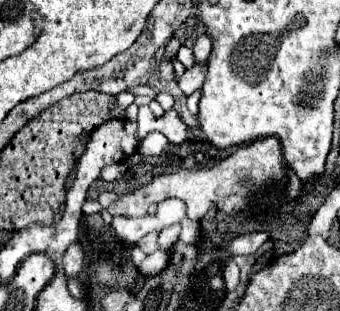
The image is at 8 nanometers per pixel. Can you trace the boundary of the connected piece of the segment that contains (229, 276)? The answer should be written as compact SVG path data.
M227 260L223 268L223 280L225 280L227 290L235 290L235 286L239 284L239 266L233 260Z

